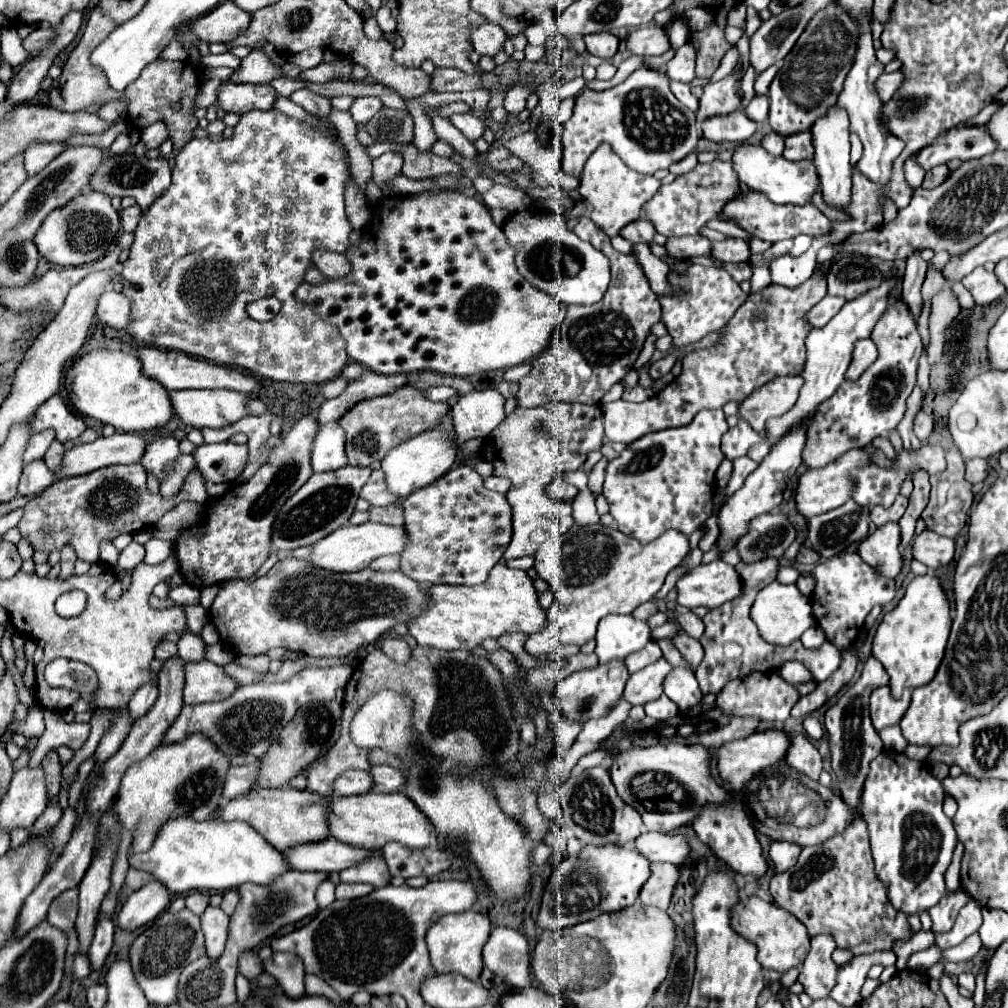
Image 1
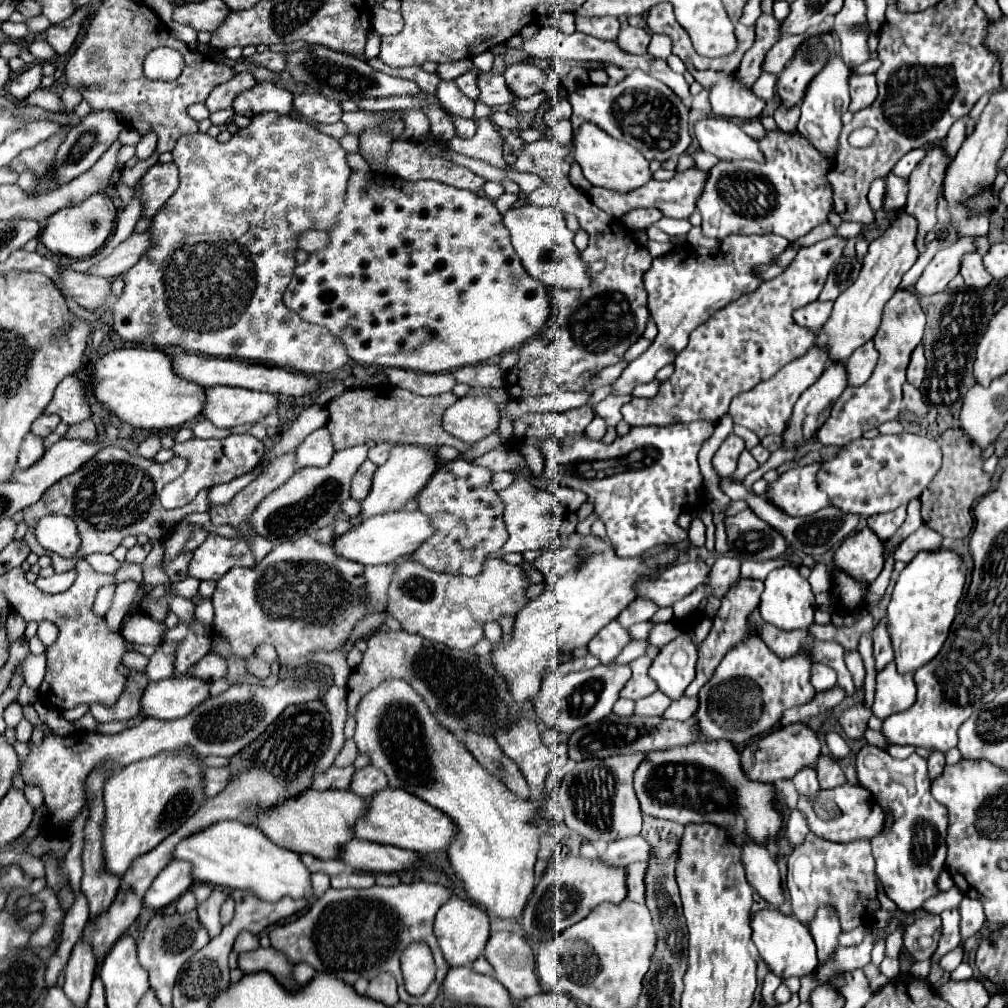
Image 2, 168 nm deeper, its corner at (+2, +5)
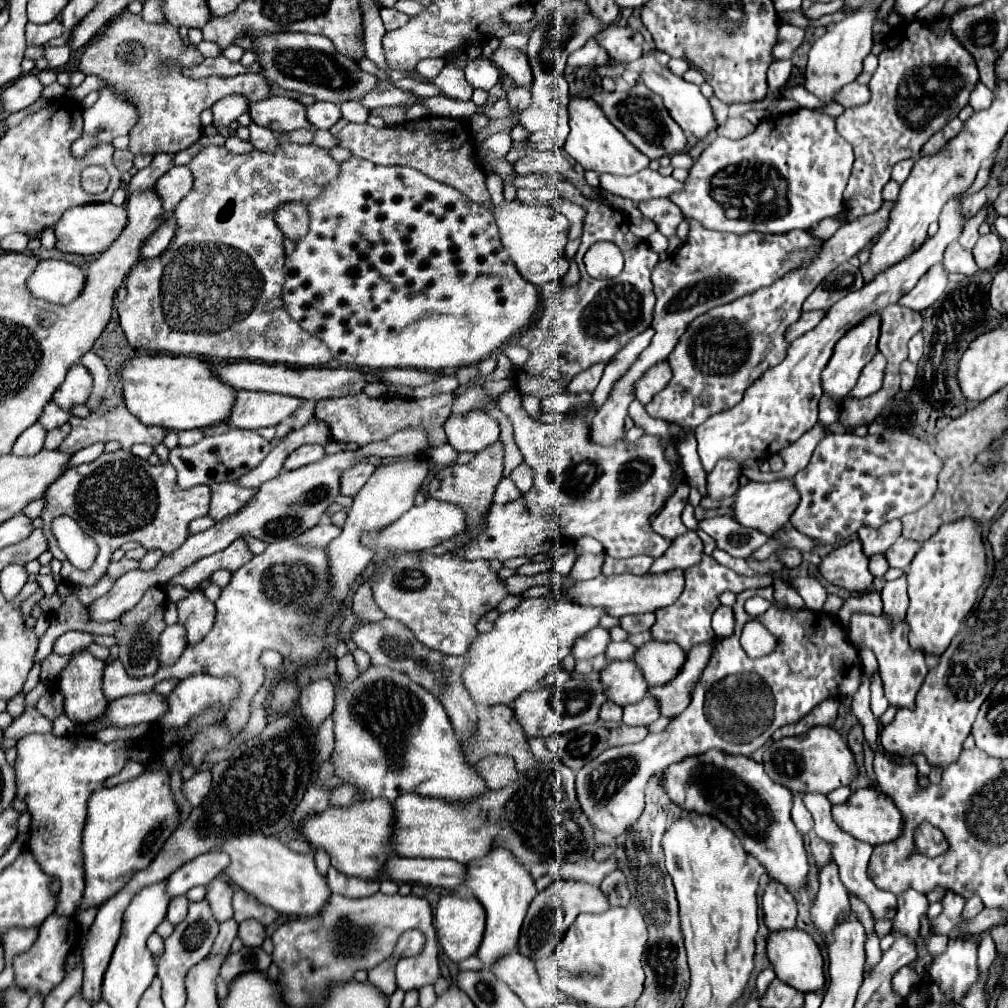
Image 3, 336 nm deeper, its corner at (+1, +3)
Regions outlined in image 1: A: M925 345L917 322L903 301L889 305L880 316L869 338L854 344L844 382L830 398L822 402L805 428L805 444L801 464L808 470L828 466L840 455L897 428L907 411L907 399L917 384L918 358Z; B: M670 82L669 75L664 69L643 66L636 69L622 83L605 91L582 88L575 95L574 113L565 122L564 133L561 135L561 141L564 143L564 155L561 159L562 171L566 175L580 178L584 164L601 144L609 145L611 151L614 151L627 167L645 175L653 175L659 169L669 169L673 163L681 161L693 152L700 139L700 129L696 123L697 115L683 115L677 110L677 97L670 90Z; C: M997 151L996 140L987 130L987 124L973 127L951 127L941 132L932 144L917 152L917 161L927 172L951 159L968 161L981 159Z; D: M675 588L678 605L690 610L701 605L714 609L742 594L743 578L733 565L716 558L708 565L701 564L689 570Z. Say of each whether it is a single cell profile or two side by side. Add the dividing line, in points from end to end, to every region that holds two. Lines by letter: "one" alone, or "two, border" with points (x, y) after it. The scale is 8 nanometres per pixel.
A: two, border (868, 338), (876, 347), (876, 357), (858, 378), (845, 380)
B: one
C: one
D: one

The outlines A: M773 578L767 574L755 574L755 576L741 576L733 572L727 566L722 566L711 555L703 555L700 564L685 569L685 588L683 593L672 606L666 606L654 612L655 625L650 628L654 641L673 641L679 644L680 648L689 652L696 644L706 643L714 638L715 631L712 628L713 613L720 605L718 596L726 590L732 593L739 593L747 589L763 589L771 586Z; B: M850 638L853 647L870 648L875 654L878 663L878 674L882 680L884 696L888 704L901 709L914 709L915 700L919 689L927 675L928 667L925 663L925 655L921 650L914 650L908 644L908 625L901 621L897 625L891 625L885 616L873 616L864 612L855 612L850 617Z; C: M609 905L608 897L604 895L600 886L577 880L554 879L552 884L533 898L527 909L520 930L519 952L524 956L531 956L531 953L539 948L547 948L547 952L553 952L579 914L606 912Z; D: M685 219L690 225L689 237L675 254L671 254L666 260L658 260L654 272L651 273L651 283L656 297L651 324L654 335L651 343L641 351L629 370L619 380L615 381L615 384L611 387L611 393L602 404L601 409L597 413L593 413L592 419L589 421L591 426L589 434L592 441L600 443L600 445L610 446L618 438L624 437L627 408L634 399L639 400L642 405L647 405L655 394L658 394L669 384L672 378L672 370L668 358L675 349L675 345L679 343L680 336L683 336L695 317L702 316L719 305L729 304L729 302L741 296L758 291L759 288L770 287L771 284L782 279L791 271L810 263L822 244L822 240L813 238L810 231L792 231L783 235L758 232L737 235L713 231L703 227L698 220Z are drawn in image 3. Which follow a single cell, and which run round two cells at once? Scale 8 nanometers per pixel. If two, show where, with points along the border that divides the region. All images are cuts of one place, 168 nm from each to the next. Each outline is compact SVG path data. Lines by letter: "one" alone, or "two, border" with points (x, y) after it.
A: one
B: one
C: one
D: two, border (667, 363), (662, 360), (654, 363), (635, 382), (633, 385), (634, 398)

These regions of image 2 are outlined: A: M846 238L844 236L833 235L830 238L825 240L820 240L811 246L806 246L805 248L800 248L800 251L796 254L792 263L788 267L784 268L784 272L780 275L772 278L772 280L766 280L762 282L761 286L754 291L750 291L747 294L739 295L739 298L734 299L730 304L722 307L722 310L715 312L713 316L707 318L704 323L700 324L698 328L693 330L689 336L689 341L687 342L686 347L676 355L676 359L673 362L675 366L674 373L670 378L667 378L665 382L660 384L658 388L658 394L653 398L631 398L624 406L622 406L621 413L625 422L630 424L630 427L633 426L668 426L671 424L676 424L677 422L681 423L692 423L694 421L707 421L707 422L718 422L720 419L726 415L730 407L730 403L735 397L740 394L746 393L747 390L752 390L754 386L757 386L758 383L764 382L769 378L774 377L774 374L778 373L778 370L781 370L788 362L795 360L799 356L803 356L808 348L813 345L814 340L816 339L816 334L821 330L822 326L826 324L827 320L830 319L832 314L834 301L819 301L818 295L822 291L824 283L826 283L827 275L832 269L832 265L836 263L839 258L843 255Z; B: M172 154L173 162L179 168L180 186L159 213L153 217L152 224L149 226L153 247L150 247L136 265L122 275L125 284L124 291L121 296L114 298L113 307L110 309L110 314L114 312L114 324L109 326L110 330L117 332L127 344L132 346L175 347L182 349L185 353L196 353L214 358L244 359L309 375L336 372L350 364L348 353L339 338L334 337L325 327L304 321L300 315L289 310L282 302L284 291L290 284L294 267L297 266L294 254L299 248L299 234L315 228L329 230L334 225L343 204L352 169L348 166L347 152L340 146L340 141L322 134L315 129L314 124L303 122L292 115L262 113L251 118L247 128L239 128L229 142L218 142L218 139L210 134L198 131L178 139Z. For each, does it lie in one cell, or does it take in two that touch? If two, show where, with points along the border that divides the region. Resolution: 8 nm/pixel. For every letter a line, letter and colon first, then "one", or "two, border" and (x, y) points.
A: two, border (816, 298), (799, 306), (792, 313), (792, 318), (798, 325), (815, 334)
B: one

